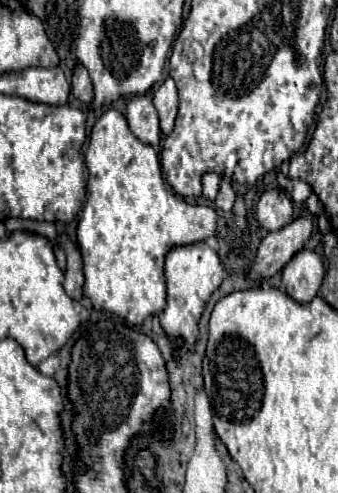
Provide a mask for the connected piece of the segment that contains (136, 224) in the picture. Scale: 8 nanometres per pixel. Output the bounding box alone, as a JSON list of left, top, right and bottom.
[77,109,219,325]

